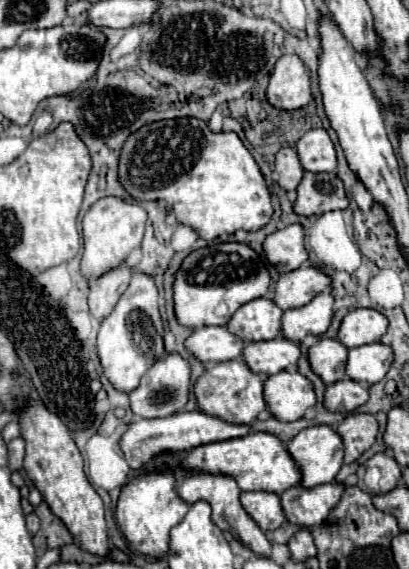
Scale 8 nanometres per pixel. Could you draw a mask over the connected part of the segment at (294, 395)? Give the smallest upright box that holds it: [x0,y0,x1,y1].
[266,370,316,422]

